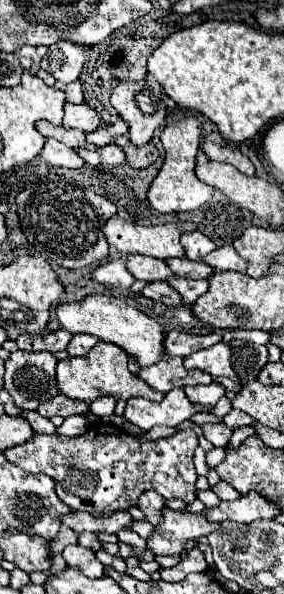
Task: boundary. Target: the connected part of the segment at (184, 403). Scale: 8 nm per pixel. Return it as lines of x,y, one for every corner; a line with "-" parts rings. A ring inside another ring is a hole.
174,388
164,396
162,402
150,402
144,398
128,400
124,418
142,430
150,430
154,426
176,426
198,412
212,414
212,410
212,406
192,404
182,388

